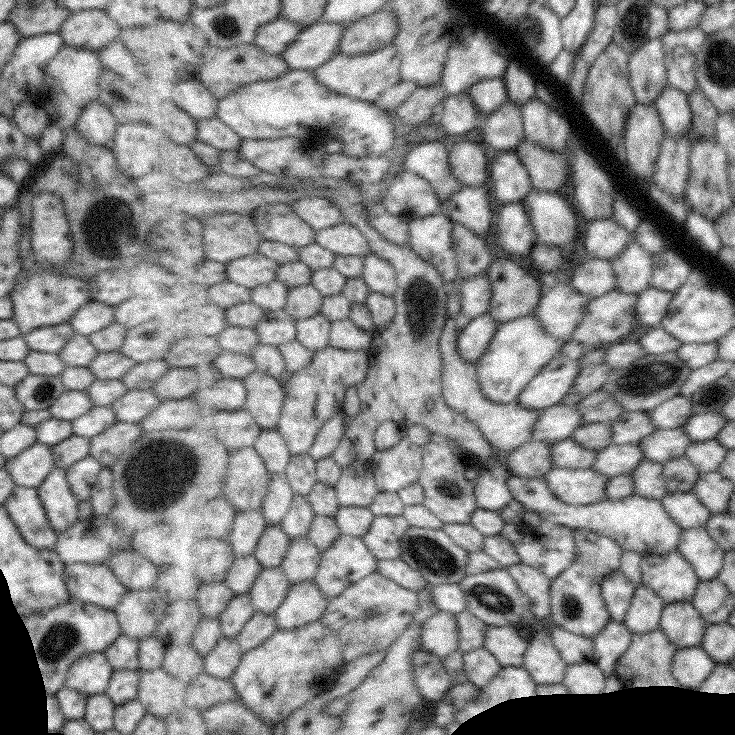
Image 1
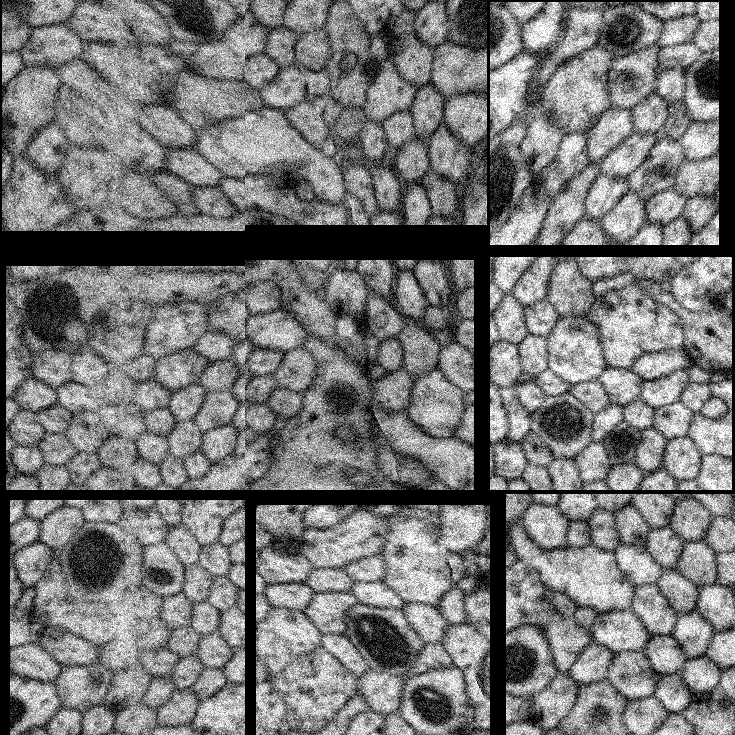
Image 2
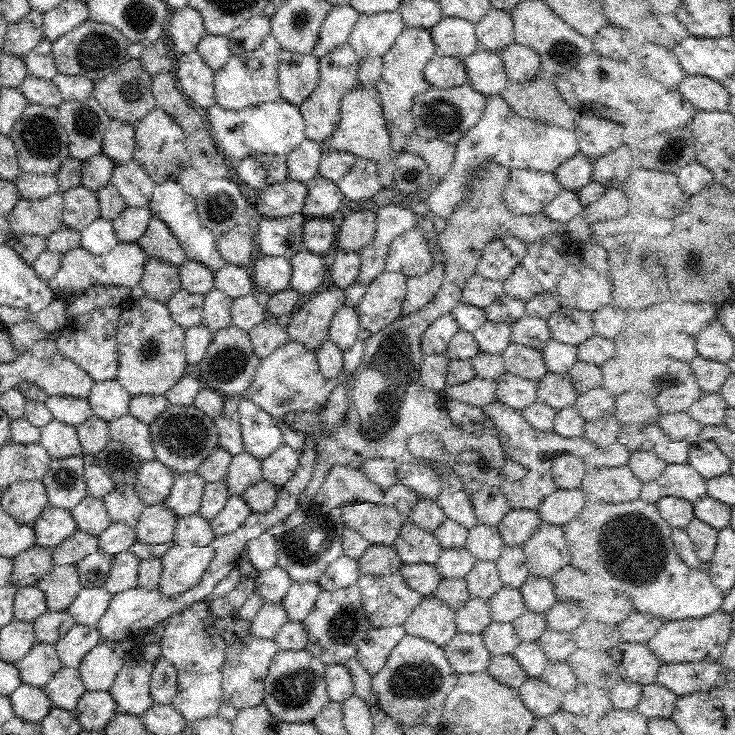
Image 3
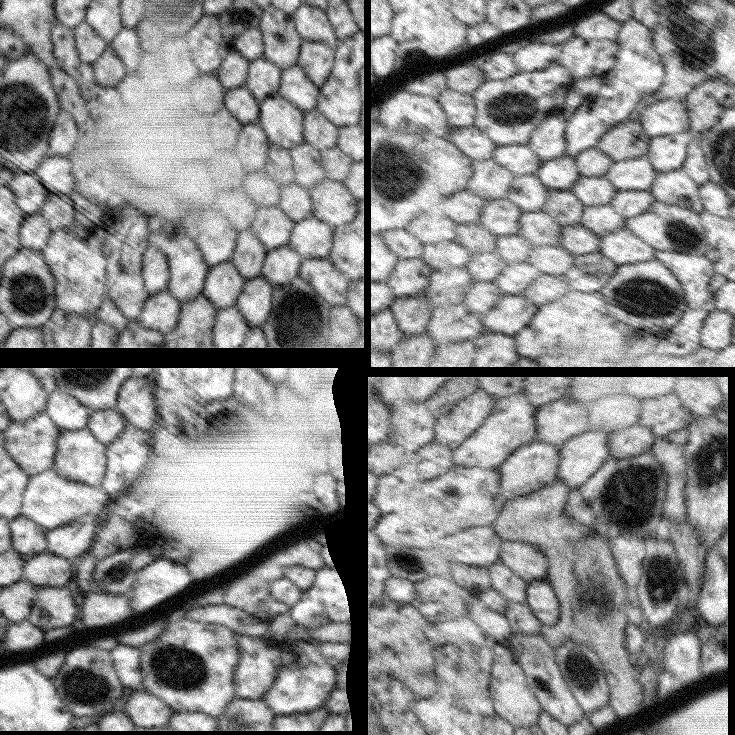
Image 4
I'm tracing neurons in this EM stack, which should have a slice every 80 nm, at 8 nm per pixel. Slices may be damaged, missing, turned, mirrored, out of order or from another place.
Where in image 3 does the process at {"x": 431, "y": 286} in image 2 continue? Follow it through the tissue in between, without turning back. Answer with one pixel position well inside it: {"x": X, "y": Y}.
{"x": 271, "y": 274}

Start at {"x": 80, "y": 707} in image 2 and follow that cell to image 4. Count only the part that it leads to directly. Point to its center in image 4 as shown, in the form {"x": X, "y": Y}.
{"x": 409, "y": 278}

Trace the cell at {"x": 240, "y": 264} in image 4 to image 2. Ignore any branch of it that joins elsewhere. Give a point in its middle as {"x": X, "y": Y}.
{"x": 666, "y": 654}

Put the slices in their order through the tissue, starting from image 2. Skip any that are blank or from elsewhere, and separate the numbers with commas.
2, 1, 3, 4

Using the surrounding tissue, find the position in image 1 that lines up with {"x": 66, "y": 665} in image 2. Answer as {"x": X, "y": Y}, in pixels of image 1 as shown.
{"x": 123, "y": 587}

